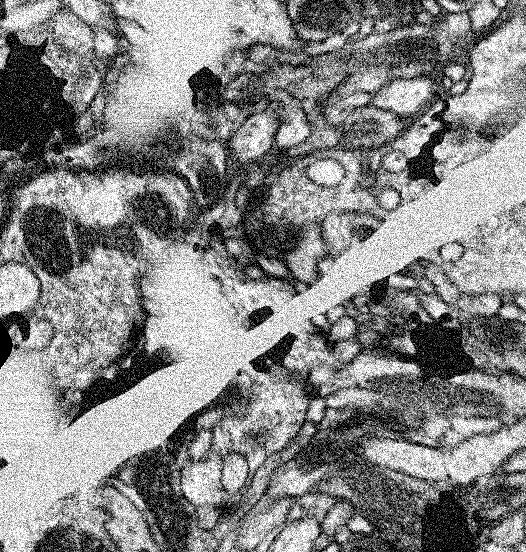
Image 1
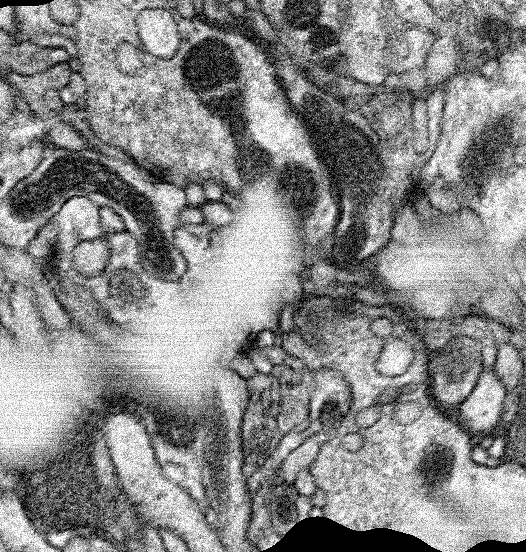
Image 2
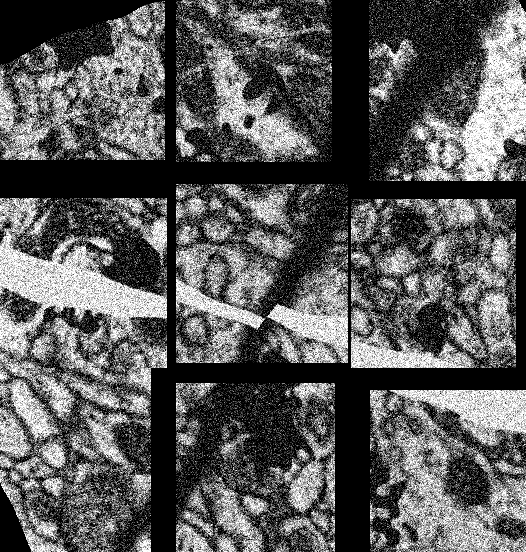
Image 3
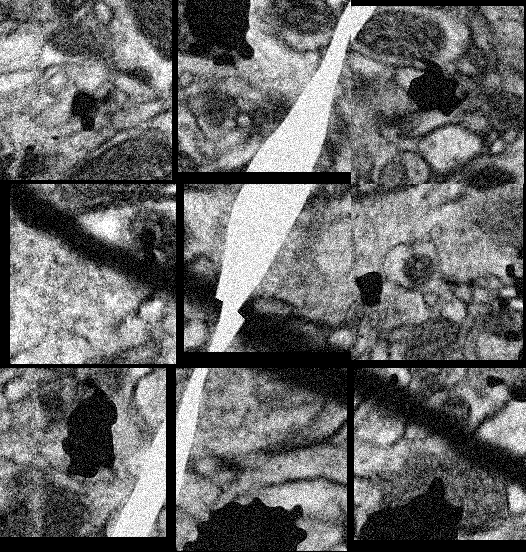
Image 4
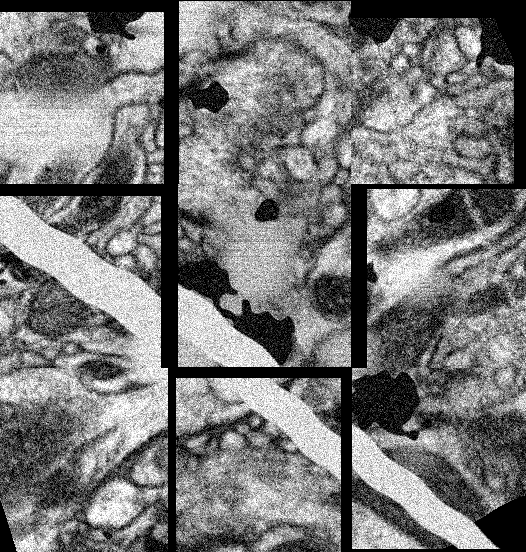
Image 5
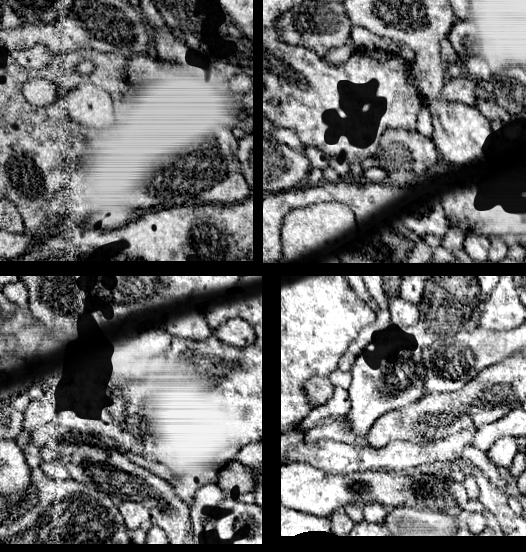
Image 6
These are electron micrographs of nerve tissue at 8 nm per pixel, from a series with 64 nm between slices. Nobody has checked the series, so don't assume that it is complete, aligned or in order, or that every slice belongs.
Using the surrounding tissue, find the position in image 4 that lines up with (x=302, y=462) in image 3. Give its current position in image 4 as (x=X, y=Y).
(x=431, y=298)

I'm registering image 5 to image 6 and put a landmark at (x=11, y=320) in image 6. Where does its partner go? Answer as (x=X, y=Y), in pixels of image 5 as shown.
(x=493, y=165)

